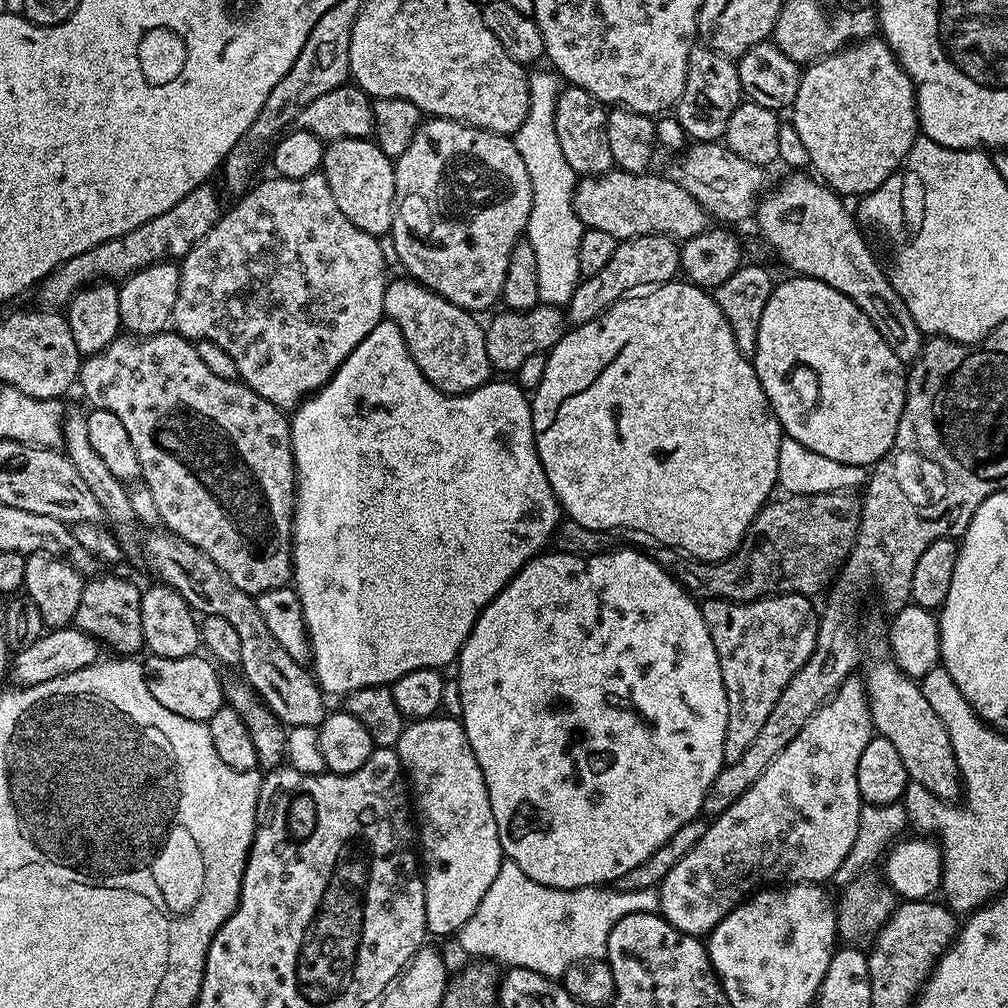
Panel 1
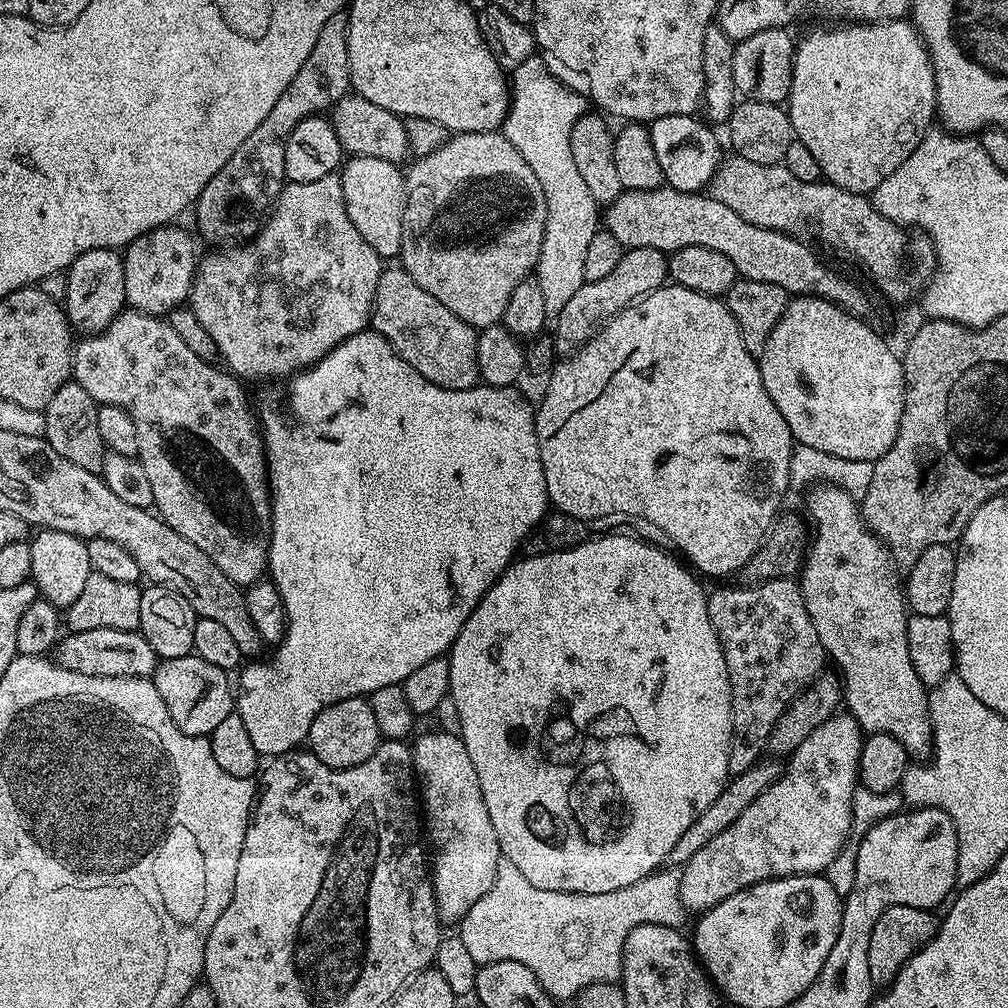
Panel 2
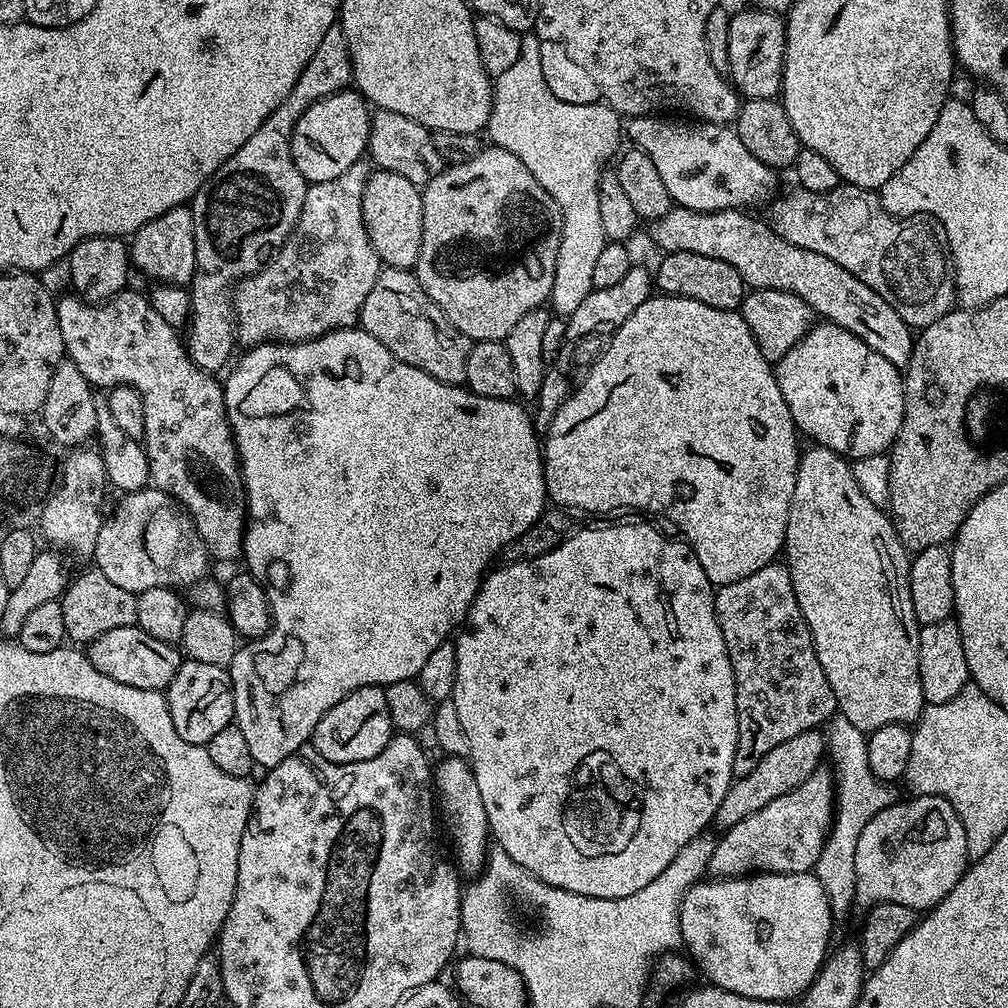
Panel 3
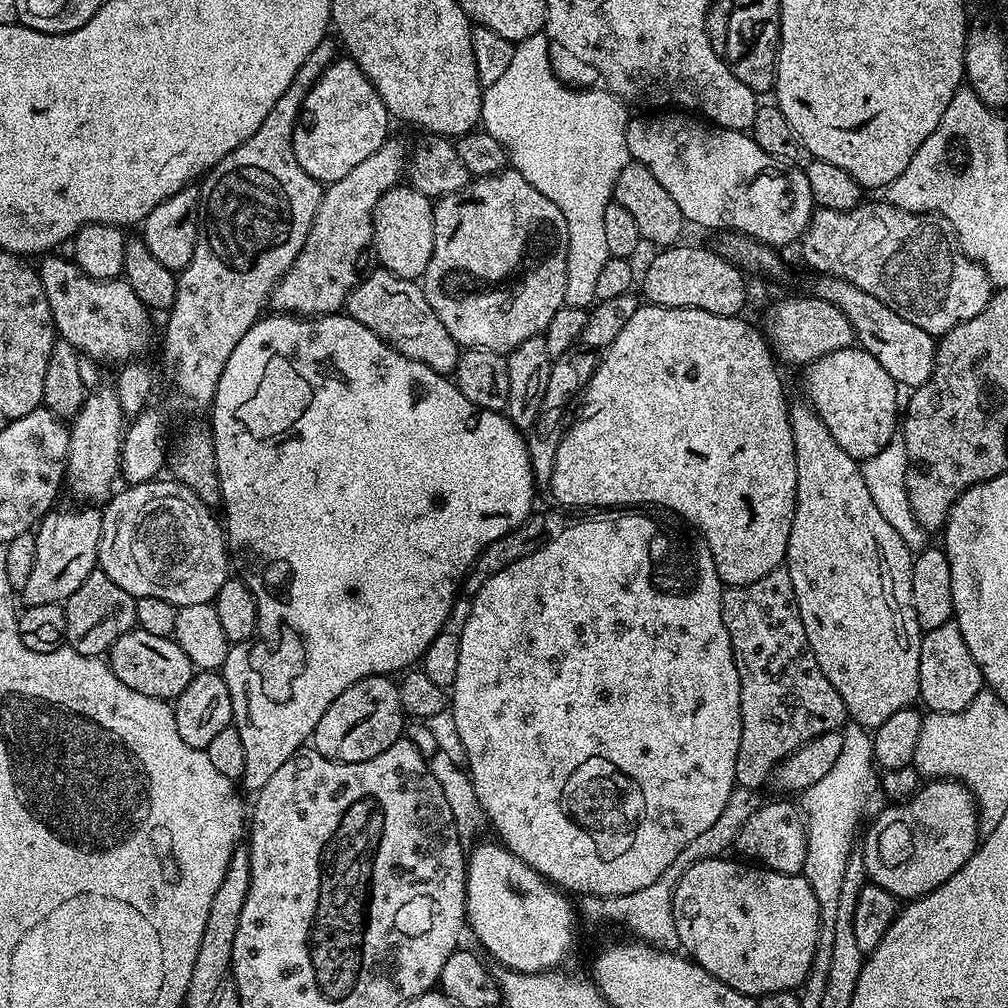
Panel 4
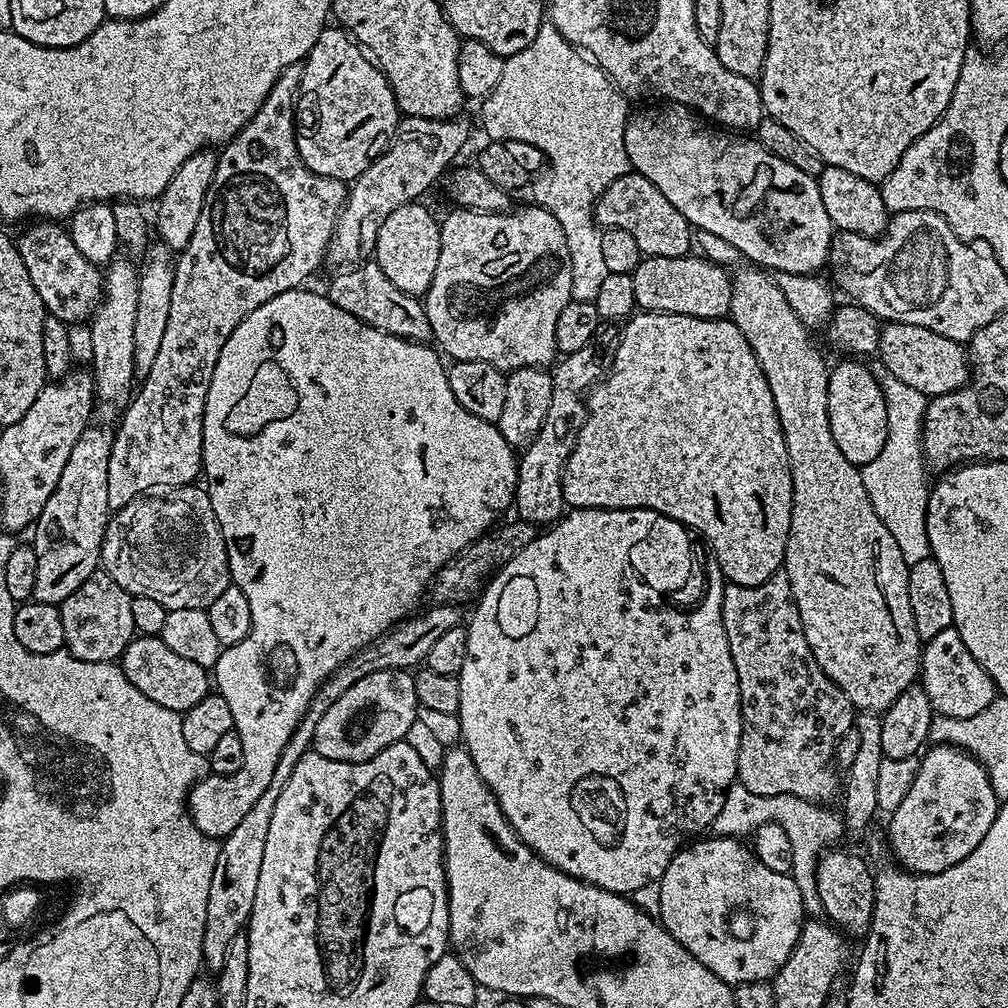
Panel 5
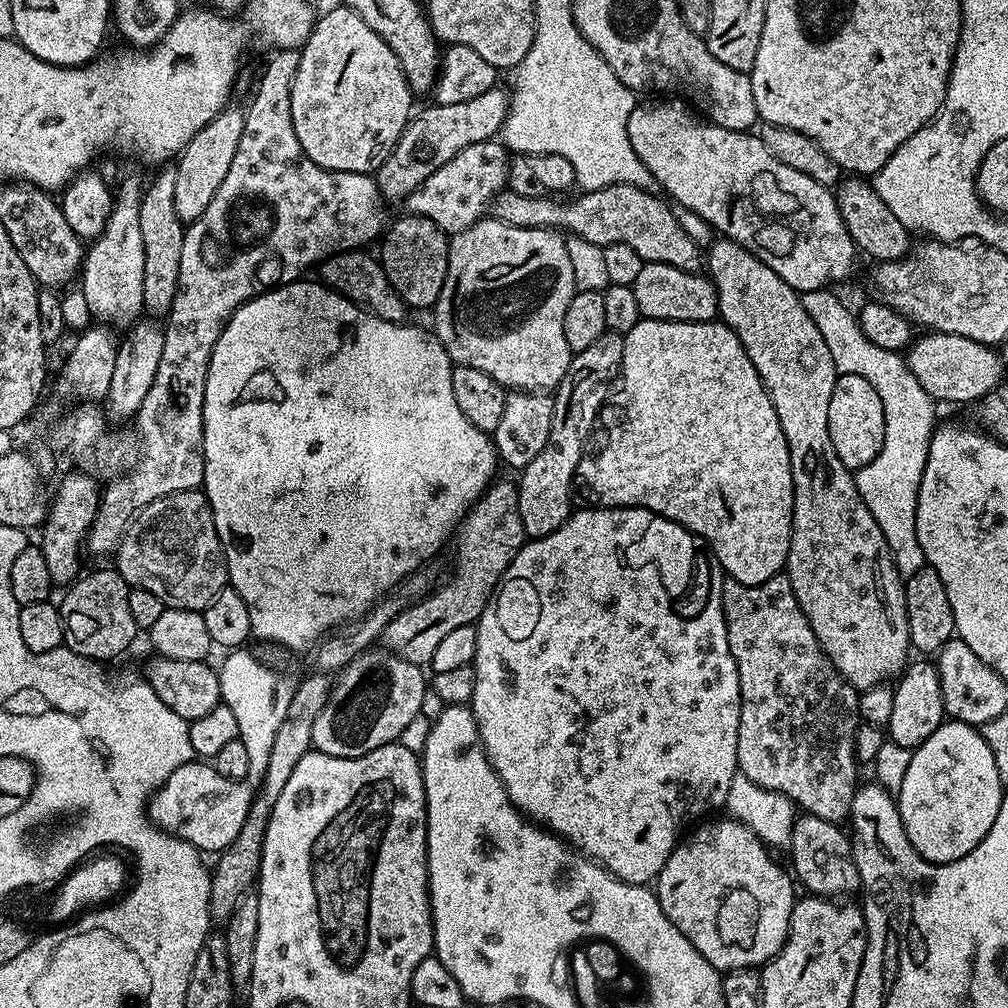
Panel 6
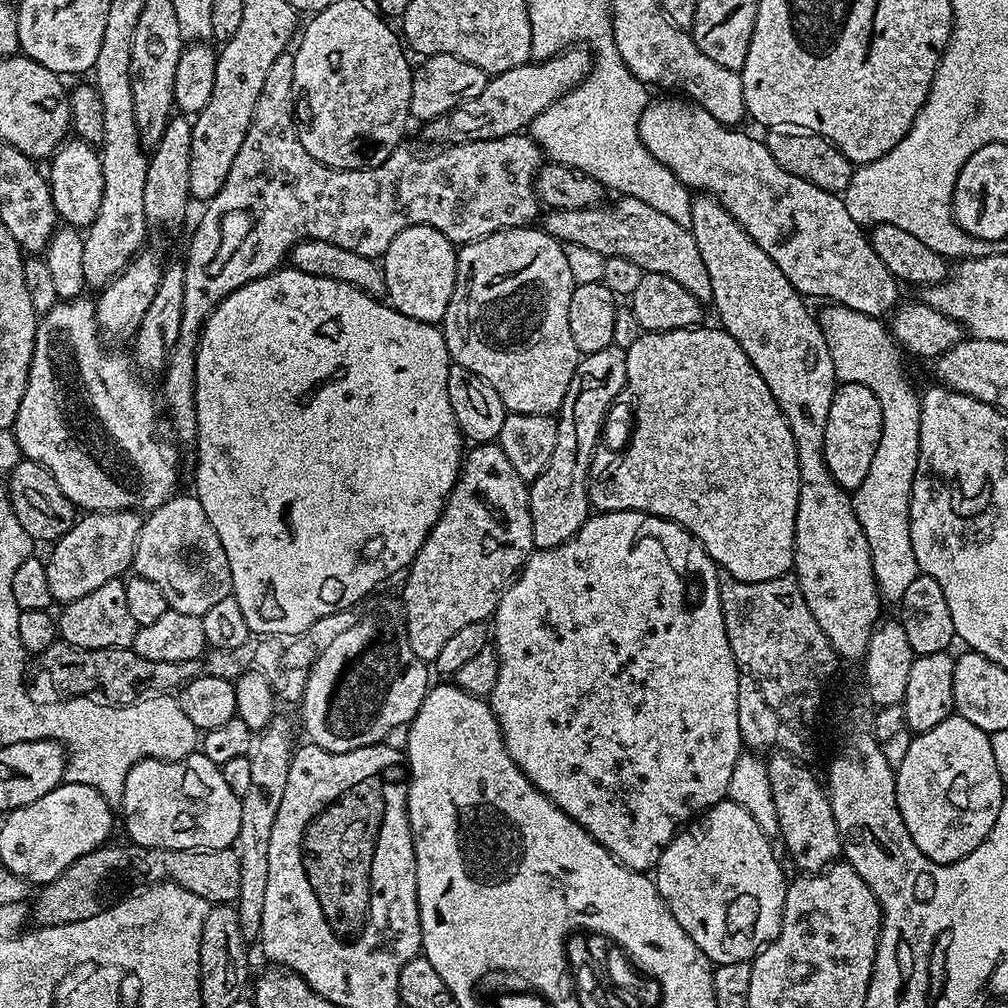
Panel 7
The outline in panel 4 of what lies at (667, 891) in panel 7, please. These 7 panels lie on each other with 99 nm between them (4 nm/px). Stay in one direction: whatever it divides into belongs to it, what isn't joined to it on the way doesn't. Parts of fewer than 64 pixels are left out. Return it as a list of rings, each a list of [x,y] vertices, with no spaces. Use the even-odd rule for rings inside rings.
[[[728,859],[699,860],[697,864],[691,864],[676,883],[672,892],[672,910],[680,948],[707,972],[714,974],[714,978],[747,996],[759,998],[771,992],[799,989],[812,971],[820,929],[820,907],[810,882],[803,874],[791,876],[739,859]]]

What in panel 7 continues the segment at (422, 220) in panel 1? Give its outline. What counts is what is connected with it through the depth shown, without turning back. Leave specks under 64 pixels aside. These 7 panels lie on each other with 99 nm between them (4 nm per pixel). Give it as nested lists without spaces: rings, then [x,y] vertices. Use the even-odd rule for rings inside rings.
[[[543,227],[507,228],[481,240],[459,245],[456,253],[454,294],[450,298],[450,306],[446,306],[446,314],[442,321],[444,341],[448,347],[451,363],[466,366],[466,370],[474,370],[474,374],[478,374],[478,378],[490,382],[490,386],[494,386],[498,398],[502,398],[508,412],[542,414],[543,416],[559,413],[562,402],[566,398],[566,390],[570,390],[570,378],[574,378],[574,370],[580,365],[582,355],[578,346],[574,346],[574,338],[570,334],[570,294],[576,289],[576,286],[574,278],[570,274],[570,265],[566,262],[564,245],[559,240],[555,240],[549,232],[545,232]]]

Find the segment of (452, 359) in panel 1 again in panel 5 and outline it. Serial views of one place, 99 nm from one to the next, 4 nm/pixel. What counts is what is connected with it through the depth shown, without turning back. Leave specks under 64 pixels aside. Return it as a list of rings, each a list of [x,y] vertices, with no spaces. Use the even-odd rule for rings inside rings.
[[[364,262],[359,266],[348,266],[340,272],[326,287],[326,295],[334,306],[342,306],[346,314],[354,314],[362,323],[374,326],[386,334],[394,334],[403,340],[428,342],[432,340],[430,318],[424,309],[421,297],[406,294],[406,290],[398,290],[386,274],[374,262]]]

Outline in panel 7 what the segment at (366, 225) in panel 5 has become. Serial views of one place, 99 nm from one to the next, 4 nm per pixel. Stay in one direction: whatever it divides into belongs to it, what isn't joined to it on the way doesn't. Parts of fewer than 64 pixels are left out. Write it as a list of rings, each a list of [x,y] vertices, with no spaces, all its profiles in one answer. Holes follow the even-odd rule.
[[[573,46],[550,60],[537,60],[514,66],[514,70],[495,73],[478,98],[470,98],[470,102],[460,105],[453,112],[423,121],[424,136],[430,143],[436,144],[432,146],[447,146],[523,133],[532,120],[538,118],[538,114],[570,89],[577,88],[591,70],[591,55],[583,47]]]

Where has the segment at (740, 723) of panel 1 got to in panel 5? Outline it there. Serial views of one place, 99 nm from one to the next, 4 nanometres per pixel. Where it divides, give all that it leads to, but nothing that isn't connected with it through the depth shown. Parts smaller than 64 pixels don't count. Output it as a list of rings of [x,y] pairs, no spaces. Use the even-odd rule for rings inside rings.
[[[781,570],[770,578],[766,578],[766,582],[758,582],[758,586],[725,583],[722,598],[722,622],[726,630],[726,642],[730,642],[730,658],[734,658],[734,666],[738,670],[738,686],[740,687],[742,742],[738,746],[738,766],[736,767],[738,783],[746,786],[746,790],[750,790],[750,794],[766,794],[767,796],[790,794],[794,798],[809,800],[811,804],[827,805],[835,796],[837,799],[838,776],[836,780],[835,774],[832,773],[832,763],[842,734],[846,734],[846,730],[854,727],[854,709],[850,698],[846,698],[846,694],[842,694],[842,690],[838,690],[836,683],[824,673],[822,666],[818,666],[818,662],[806,642],[806,634],[802,630],[802,618],[798,614],[798,606],[794,602],[794,594],[790,590],[790,578]]]

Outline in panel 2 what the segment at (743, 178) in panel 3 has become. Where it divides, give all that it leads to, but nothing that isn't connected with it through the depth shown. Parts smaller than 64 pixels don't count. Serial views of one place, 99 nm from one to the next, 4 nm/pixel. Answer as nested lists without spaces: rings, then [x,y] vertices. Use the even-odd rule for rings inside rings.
[[[695,115],[667,116],[666,118],[651,121],[647,125],[650,142],[654,142],[654,154],[658,154],[658,166],[662,166],[664,184],[670,188],[677,188],[679,192],[703,193],[711,185],[712,177],[715,176],[717,168],[722,163],[720,144],[716,141],[715,134],[711,132],[713,129],[703,119],[700,119],[701,121],[696,119]]]

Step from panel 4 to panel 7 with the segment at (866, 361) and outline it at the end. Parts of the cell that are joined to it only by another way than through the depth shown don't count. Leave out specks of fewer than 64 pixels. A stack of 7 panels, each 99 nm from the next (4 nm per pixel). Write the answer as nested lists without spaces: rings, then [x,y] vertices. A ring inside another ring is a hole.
[[[840,384],[830,402],[830,418],[826,418],[824,439],[824,461],[838,486],[845,490],[862,486],[862,478],[866,478],[870,462],[874,462],[881,438],[882,406],[878,406],[878,398],[874,398],[874,393],[861,384]]]

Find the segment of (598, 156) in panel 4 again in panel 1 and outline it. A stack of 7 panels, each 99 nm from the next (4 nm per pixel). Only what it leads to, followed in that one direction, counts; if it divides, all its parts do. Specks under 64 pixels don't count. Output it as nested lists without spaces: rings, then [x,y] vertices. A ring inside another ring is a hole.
[[[533,71],[528,77],[530,106],[526,122],[522,122],[520,129],[514,133],[514,139],[518,154],[522,154],[522,162],[526,162],[526,170],[530,173],[532,205],[526,239],[530,246],[534,246],[534,255],[538,257],[540,303],[567,306],[582,279],[578,266],[578,245],[582,243],[585,227],[578,218],[572,201],[576,193],[578,173],[562,155],[562,146],[558,146],[558,130],[554,130],[554,110],[562,84],[555,71],[547,71]]]

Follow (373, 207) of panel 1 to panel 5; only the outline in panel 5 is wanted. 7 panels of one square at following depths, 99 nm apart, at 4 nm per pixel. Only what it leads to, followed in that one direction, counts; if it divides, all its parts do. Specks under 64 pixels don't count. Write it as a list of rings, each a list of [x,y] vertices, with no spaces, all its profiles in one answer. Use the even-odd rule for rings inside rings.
[[[424,202],[398,206],[378,230],[374,263],[380,267],[382,274],[406,290],[406,294],[423,297],[430,282],[434,282],[434,270],[438,270],[438,250],[440,249],[440,220],[432,217],[430,209]]]

